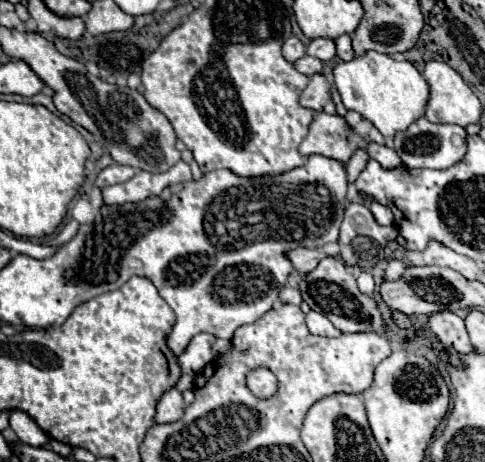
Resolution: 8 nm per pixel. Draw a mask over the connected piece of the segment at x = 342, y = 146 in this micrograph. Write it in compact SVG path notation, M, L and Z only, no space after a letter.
M318 112L310 124L308 136L300 144L304 156L320 154L334 158L344 166L356 150L366 150L368 142L342 116Z

